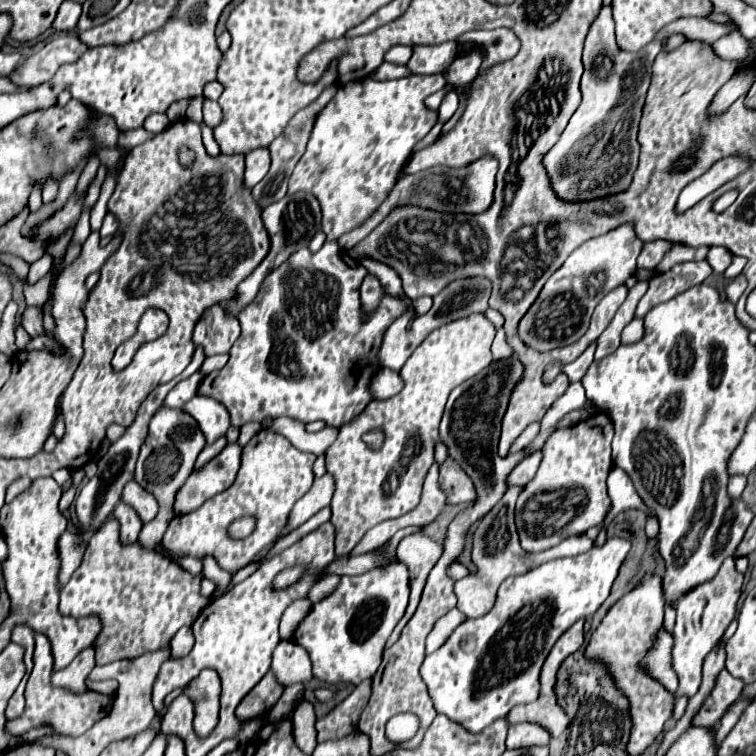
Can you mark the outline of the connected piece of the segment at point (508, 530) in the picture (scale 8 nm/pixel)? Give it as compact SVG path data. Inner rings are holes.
M511 488L505 492L501 502L483 520L479 520L479 526L477 526L477 530L473 534L473 554L471 554L471 558L473 558L473 564L477 568L477 574L467 574L465 578L457 580L454 584L454 593L457 596L456 607L469 618L483 616L495 604L497 588L505 578L529 572L533 568L533 564L539 566L539 564L543 564L547 560L555 560L555 558L563 558L563 556L577 556L577 554L583 554L583 552L593 548L593 540L589 540L585 534L581 534L581 536L571 536L571 538L563 540L561 544L557 544L557 546L553 546L553 548L549 548L545 552L537 552L537 554L525 552L519 546L513 516L503 514L503 512L509 512L509 496L511 496Z

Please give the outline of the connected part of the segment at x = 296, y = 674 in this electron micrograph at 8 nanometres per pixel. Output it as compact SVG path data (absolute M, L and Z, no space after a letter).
M281 640L277 644L273 652L271 670L275 672L279 684L283 686L291 686L297 682L307 684L313 678L307 652L291 640Z

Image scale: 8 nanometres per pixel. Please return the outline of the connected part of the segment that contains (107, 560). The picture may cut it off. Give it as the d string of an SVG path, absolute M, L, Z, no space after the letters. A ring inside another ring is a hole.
M111 520L89 540L81 566L61 590L59 612L73 618L89 614L101 618L103 630L95 640L95 658L97 664L109 664L165 648L179 628L191 626L209 604L199 594L199 582L201 576L179 570L155 550L139 550L137 544L121 546L119 524Z

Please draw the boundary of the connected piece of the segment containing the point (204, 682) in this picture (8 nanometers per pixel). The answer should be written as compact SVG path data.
M204 669L199 676L189 680L183 686L183 692L191 698L195 706L193 730L197 736L209 736L219 722L219 696L221 682L219 674L214 669Z

